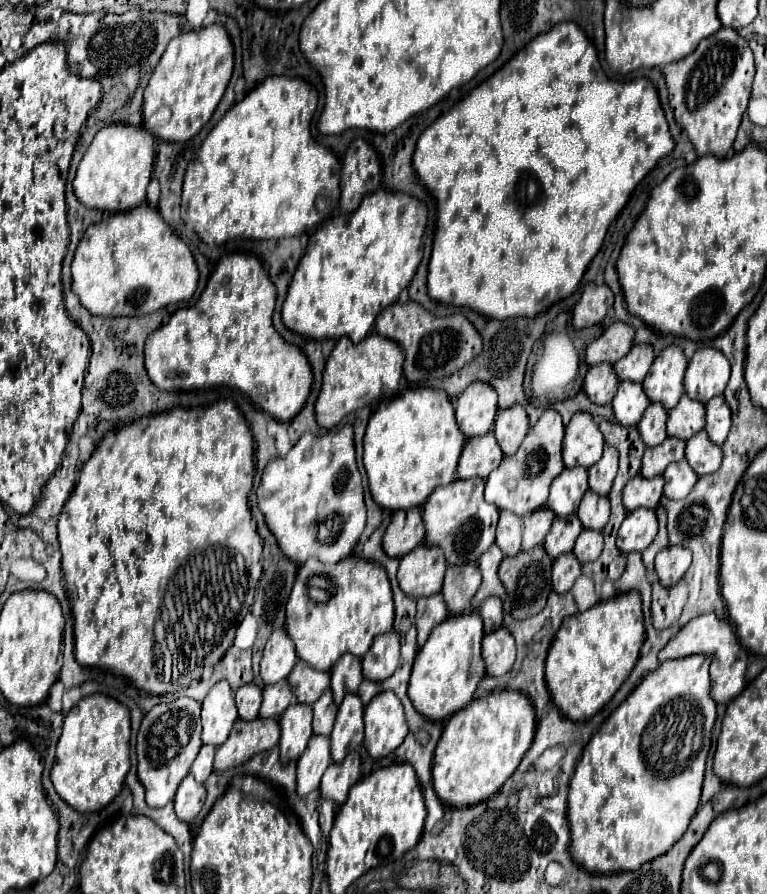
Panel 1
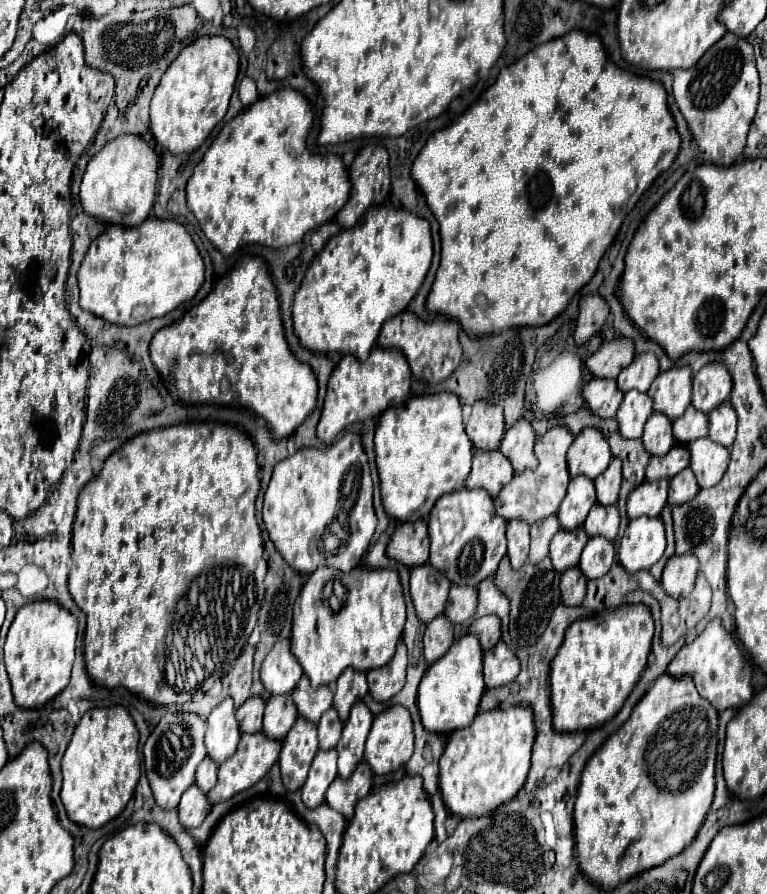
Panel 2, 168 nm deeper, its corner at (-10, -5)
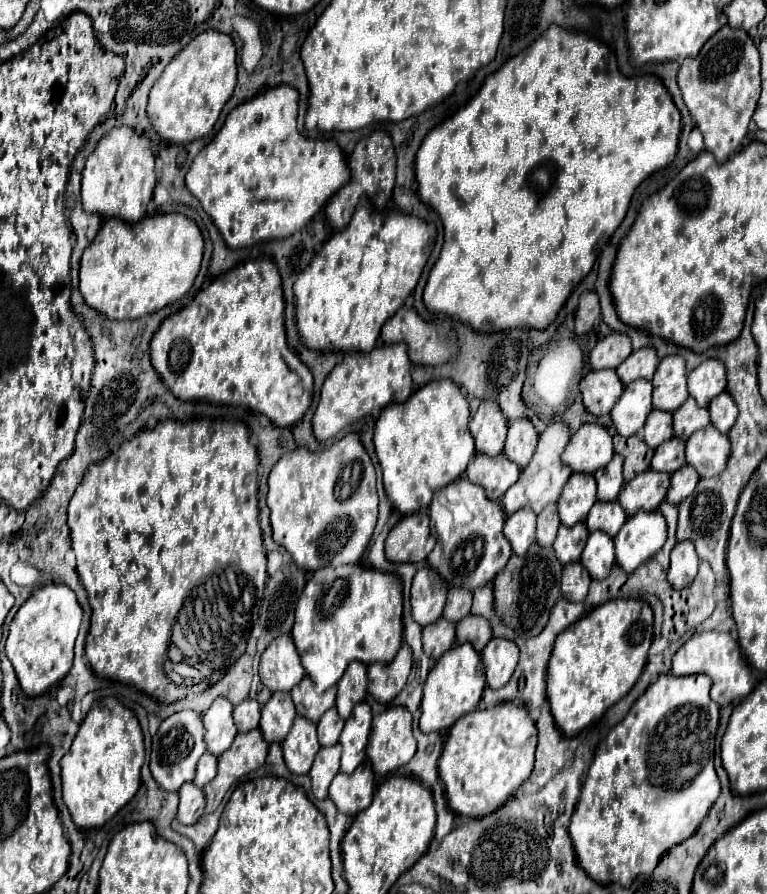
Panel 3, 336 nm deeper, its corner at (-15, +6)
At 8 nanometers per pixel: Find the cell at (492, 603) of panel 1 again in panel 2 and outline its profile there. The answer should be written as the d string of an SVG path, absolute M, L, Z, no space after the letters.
M495 614L477 618L477 620L473 620L469 632L477 634L481 638L483 650L489 650L491 646L495 646L501 640L501 620Z

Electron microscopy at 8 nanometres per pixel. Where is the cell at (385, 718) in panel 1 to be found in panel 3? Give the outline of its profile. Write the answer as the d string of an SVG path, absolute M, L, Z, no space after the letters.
M388 707L374 717L366 751L374 773L386 775L406 765L414 753L416 739L412 735L412 715L406 707Z

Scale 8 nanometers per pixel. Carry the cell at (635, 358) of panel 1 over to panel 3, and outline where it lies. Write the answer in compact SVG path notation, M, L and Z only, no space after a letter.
M644 347L638 351L632 351L624 363L616 367L616 375L624 385L636 381L636 379L652 379L654 371L658 367L658 355L652 347Z

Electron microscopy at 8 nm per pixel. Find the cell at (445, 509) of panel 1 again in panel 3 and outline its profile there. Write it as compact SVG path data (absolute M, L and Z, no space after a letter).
M466 477L452 481L434 493L430 503L430 527L436 537L436 547L426 563L438 571L450 587L466 587L474 591L492 583L512 555L510 543L502 533L504 519L506 515L500 503L492 503L484 495L484 489L476 487Z

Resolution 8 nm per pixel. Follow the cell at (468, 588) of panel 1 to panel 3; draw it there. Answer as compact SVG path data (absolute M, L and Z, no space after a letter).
M452 587L448 591L444 619L448 619L450 623L458 623L462 617L470 615L470 605L472 605L472 591L462 587Z

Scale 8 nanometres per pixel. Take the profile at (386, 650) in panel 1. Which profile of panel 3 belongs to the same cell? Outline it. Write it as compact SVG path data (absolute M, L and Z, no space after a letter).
M404 643L390 665L370 665L368 667L368 695L378 703L390 703L406 685L408 671L412 667L412 653Z

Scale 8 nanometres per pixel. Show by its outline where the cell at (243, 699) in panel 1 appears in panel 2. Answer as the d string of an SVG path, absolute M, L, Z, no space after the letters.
M251 696L243 706L237 708L241 732L261 732L263 730L265 700L261 696Z

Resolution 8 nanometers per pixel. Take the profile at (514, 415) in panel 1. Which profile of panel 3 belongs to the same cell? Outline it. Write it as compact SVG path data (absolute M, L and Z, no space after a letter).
M516 419L514 423L510 423L508 427L508 439L506 439L506 447L504 447L504 455L520 465L526 467L536 451L536 441L538 435L534 431L534 425L530 419Z

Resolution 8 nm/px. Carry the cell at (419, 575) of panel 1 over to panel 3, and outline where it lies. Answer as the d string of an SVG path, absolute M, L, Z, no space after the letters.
M424 565L418 569L412 581L412 617L420 627L426 627L442 617L442 609L446 603L446 589L448 585L440 575L434 575L434 571Z

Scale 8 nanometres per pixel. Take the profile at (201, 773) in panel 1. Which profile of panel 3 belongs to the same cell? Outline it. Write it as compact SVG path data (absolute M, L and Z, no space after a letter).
M204 753L198 761L198 769L196 769L196 777L194 777L194 785L196 787L204 787L206 783L210 783L216 777L216 757L210 753Z

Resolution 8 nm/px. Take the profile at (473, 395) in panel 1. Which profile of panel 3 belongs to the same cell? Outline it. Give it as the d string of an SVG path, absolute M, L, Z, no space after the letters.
M482 401L476 415L470 421L470 433L476 441L476 453L500 455L506 441L508 421L504 419L500 407L492 401Z

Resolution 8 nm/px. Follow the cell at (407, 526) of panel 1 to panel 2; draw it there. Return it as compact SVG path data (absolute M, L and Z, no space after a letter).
M425 520L401 524L387 546L387 556L413 568L429 558L429 526Z

